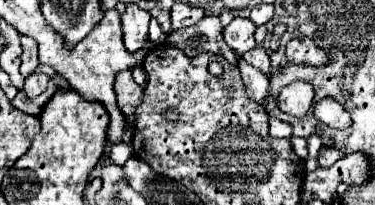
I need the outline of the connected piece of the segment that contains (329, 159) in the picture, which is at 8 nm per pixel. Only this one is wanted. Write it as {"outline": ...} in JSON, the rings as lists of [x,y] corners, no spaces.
{"outline":[[[322,148],[320,154],[318,154],[318,166],[322,166],[322,168],[332,166],[340,158],[342,158],[340,150],[336,150],[336,148]]]}

